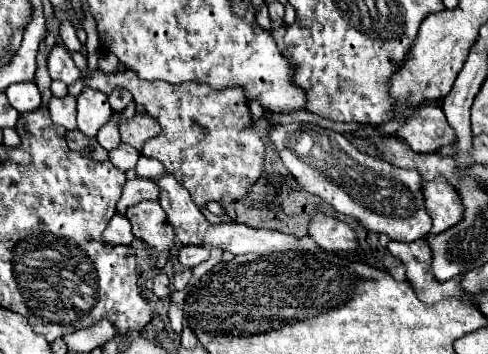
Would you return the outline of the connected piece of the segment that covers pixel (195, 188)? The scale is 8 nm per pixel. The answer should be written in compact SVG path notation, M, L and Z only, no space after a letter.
M95 70L87 80L87 86L107 96L117 86L125 88L133 94L137 104L145 106L147 114L161 124L161 134L147 140L141 154L157 158L167 172L175 174L197 206L205 206L209 200L219 200L223 194L229 194L235 202L247 194L261 176L265 150L259 134L249 126L251 114L243 88L215 92L211 86L195 82L183 82L177 86L167 82L147 82L139 80L131 70L109 76Z

